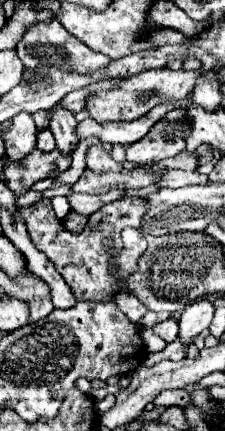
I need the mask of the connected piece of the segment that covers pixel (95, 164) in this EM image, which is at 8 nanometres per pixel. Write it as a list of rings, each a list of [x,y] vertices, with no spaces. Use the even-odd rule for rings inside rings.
[[[102,144],[98,146],[92,146],[86,154],[86,162],[88,162],[88,170],[94,170],[94,172],[120,172],[124,170],[122,164],[114,162],[114,158],[102,148]]]

